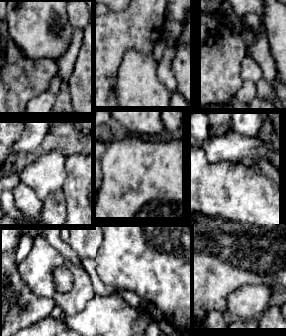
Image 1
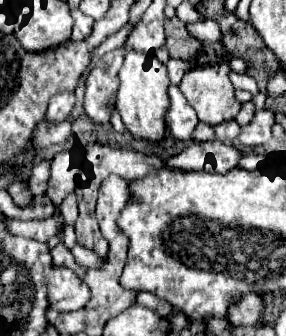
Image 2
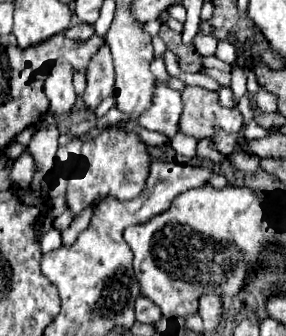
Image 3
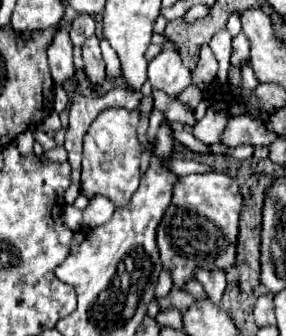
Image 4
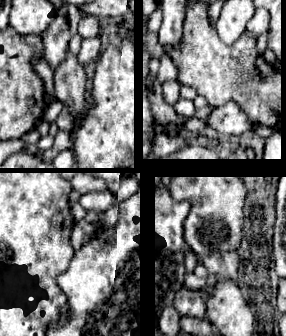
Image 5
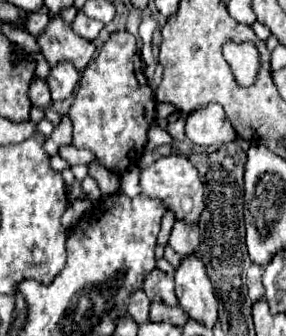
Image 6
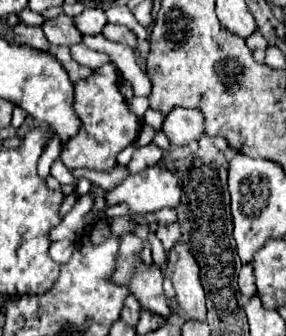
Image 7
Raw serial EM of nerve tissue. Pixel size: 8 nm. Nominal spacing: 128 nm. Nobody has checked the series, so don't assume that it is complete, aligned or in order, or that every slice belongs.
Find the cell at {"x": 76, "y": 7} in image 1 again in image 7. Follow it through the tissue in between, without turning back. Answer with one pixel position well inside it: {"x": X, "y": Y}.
{"x": 92, "y": 22}

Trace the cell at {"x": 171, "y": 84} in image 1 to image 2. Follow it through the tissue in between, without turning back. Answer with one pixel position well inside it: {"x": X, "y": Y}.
{"x": 176, "y": 68}

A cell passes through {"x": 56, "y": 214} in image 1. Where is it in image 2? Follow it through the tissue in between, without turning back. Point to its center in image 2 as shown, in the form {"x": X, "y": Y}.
{"x": 69, "y": 208}

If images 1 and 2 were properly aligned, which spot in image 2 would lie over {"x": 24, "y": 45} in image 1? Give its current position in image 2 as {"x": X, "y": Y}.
{"x": 35, "y": 65}

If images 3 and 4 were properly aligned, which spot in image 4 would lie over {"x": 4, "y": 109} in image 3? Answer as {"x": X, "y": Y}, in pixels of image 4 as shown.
{"x": 13, "y": 105}

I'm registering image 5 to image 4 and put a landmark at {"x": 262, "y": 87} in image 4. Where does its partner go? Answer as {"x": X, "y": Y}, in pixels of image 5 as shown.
{"x": 269, "y": 61}

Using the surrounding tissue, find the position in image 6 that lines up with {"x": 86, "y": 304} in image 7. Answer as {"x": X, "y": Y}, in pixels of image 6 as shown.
{"x": 93, "y": 291}

